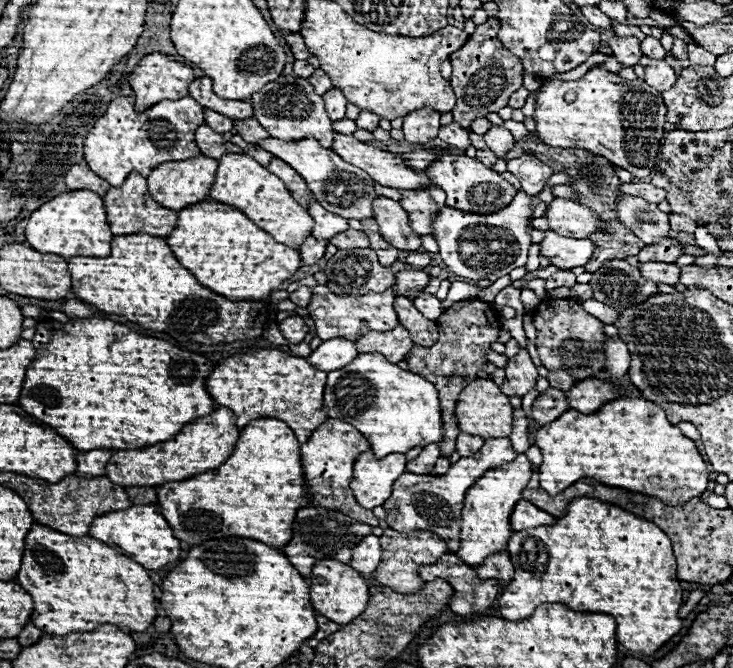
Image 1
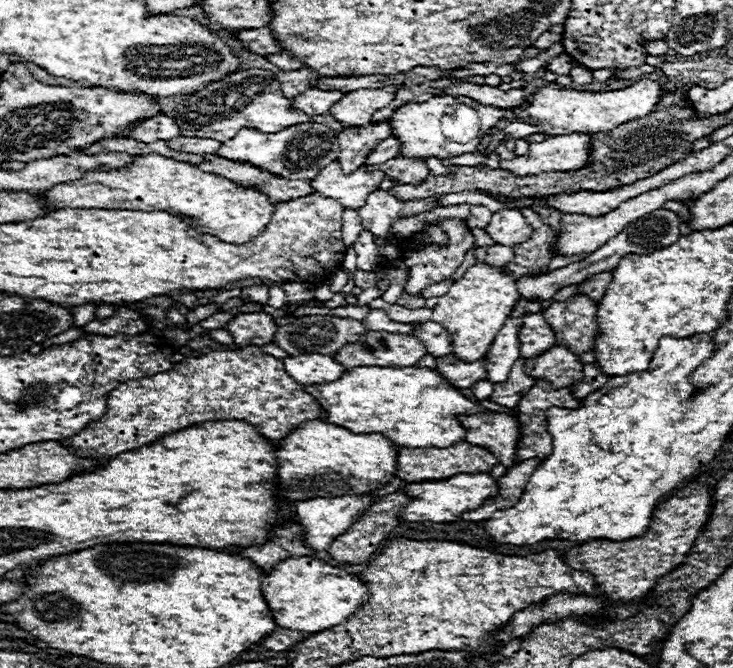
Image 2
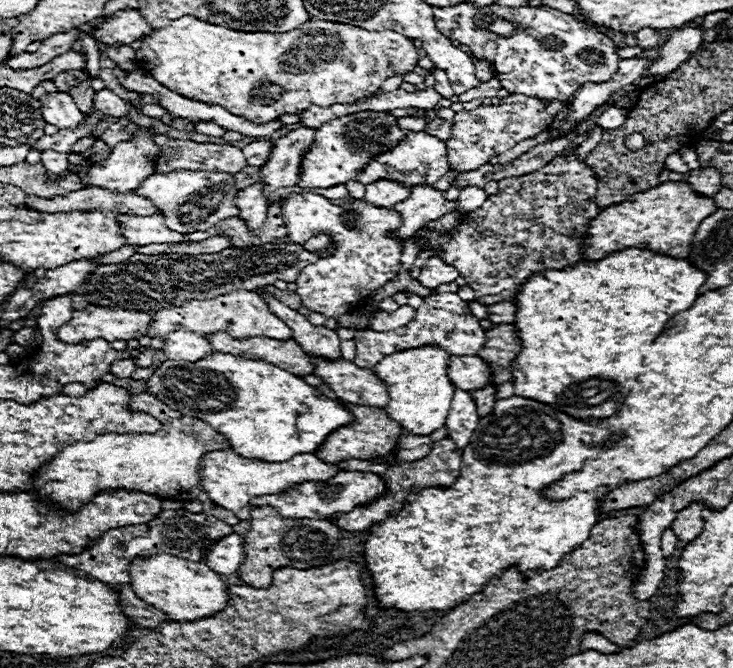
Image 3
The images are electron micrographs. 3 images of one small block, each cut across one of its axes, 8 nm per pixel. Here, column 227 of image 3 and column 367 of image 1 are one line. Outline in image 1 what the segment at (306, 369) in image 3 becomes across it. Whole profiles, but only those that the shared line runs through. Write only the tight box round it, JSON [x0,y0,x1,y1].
[356,326,414,364]

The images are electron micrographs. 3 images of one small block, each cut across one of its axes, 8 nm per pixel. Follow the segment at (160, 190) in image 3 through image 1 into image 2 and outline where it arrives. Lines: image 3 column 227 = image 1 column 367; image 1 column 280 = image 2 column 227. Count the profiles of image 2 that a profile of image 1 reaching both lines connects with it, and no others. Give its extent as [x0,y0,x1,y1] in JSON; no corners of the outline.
[216,122,338,180]

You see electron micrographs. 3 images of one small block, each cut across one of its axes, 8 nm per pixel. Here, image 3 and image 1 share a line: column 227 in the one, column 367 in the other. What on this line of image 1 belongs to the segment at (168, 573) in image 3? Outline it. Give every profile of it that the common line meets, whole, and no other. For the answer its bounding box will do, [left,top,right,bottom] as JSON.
[310,562,368,624]

